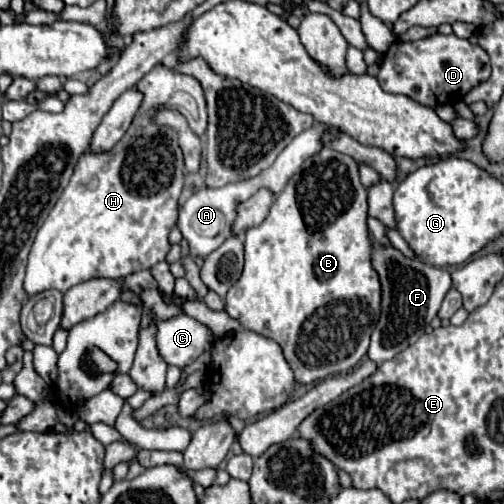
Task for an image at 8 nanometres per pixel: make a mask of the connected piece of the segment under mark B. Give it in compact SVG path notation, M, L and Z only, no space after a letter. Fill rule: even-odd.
M326 146L322 148L316 156L308 158L302 168L290 178L290 182L286 184L286 188L276 196L266 220L256 226L250 228L246 232L246 242L244 242L244 250L246 250L246 264L244 264L244 272L240 276L240 280L228 290L226 294L226 312L230 314L230 318L238 320L242 324L244 330L252 330L258 332L266 338L272 338L274 342L280 344L286 362L290 364L290 368L294 370L294 378L298 384L312 384L318 380L324 380L328 376L334 374L346 374L348 370L352 370L366 354L368 350L368 342L370 342L370 334L378 322L380 316L380 282L378 282L378 274L370 264L370 250L372 250L372 242L370 242L370 232L368 232L368 224L366 224L366 216L368 216L368 202L366 202L366 190L360 184L360 176L358 176L358 164L354 158L336 152L334 148Z

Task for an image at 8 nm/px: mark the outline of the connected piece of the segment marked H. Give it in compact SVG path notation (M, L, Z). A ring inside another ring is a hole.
M164 64L154 66L138 84L136 90L144 94L144 100L128 128L128 132L122 136L122 140L104 154L92 154L84 152L76 164L76 170L70 178L70 184L64 188L60 200L50 210L46 222L36 234L34 246L28 256L26 266L26 278L24 278L24 292L28 296L34 296L42 290L60 290L66 292L68 288L92 280L92 278L126 278L128 274L140 272L144 268L152 268L156 262L164 260L168 250L172 248L168 242L168 232L178 220L178 198L182 192L184 182L184 160L182 150L178 146L178 136L172 130L166 130L164 126L156 126L152 122L152 114L170 102L170 98L176 92L186 92L196 100L198 116L194 118L190 112L188 124L196 134L206 132L206 100L202 86L196 78L178 74L172 68L166 68Z

